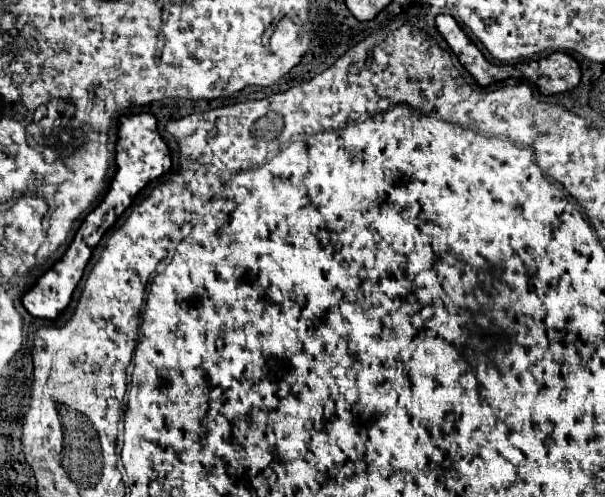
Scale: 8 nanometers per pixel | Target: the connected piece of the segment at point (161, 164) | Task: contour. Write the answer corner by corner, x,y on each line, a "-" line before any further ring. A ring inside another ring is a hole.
138,113
138,115
124,115
120,117
118,125
118,143
116,143
116,175
110,183
110,189
102,203
86,215
84,223
76,231
68,251
64,257
38,279
38,283
22,297
26,311
40,319
56,319
72,301
72,293
84,275
84,267
92,255
92,249
98,245
102,235
116,223
116,219
132,205
134,197
154,179
162,177
172,169
172,157
168,143
162,139
158,131
158,119
152,113

